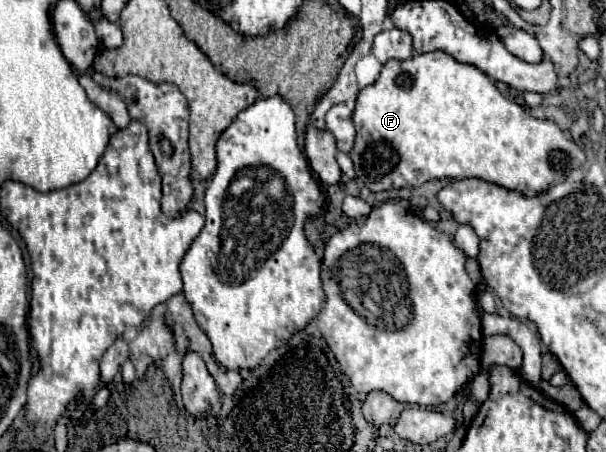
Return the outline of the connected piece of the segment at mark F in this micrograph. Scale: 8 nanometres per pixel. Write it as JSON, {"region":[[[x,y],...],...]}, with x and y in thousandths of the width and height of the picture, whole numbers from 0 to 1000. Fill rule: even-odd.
{"region":[[[726,111],[686,119],[686,124],[673,128],[673,133],[644,133],[644,137],[637,137],[630,146],[630,155],[627,155],[624,177],[614,190],[597,195],[597,204],[591,208],[587,243],[581,252],[581,265],[584,265],[584,279],[587,279],[587,314],[584,314],[581,332],[578,332],[578,350],[584,358],[587,394],[614,425],[647,420],[647,416],[683,416],[683,412],[693,412],[693,407],[700,407],[706,398],[723,398],[723,394],[756,394],[756,398],[762,398],[762,394],[792,394],[792,398],[832,412],[838,420],[851,420],[851,425],[861,425],[868,434],[881,434],[881,429],[891,429],[894,420],[901,420],[914,398],[927,403],[934,394],[937,376],[957,372],[960,358],[964,358],[964,336],[941,305],[934,305],[934,296],[914,270],[888,265],[888,261],[875,257],[848,221],[832,217],[822,204],[822,195],[815,190],[815,181],[795,155],[789,155],[785,146],[776,146],[776,142],[762,142],[762,137],[749,133],[746,124],[726,115]]]}

